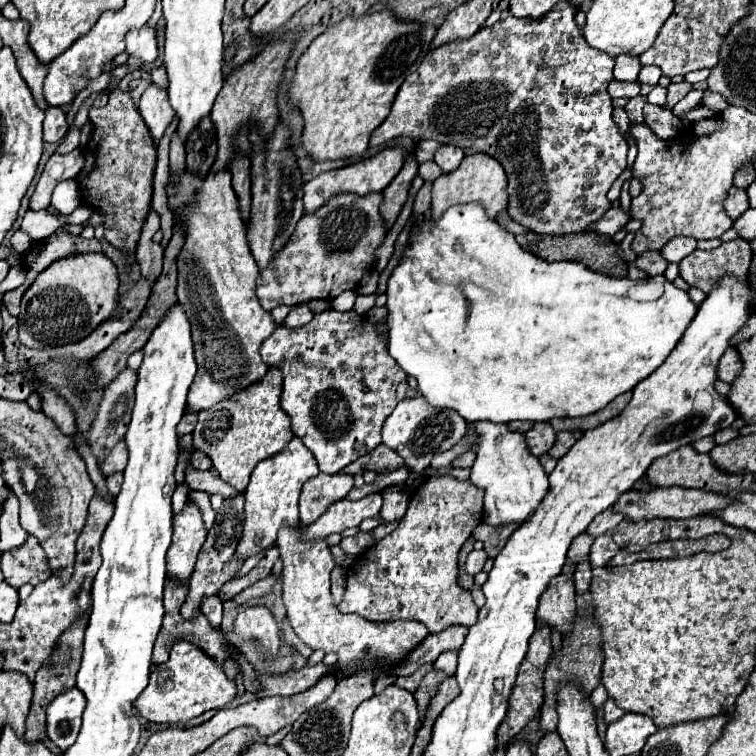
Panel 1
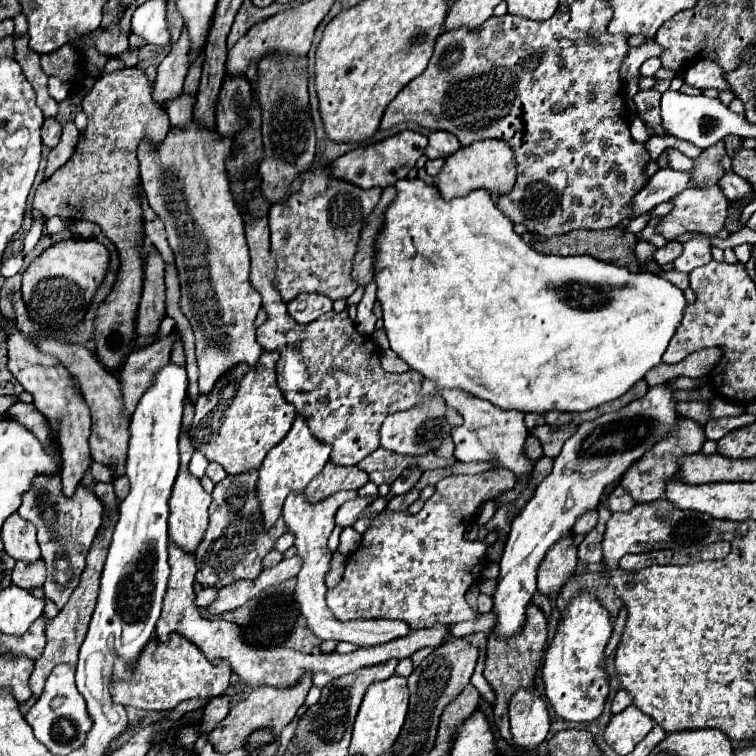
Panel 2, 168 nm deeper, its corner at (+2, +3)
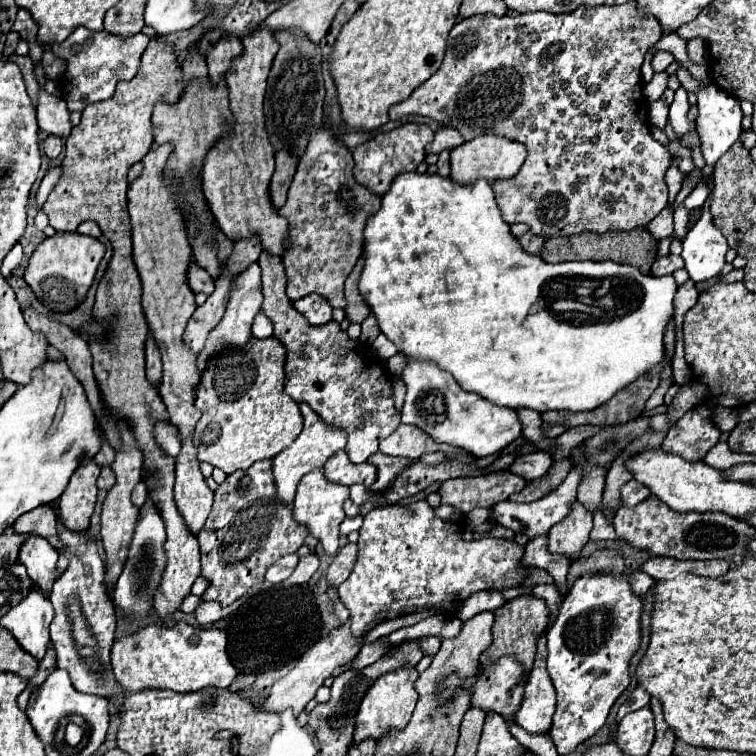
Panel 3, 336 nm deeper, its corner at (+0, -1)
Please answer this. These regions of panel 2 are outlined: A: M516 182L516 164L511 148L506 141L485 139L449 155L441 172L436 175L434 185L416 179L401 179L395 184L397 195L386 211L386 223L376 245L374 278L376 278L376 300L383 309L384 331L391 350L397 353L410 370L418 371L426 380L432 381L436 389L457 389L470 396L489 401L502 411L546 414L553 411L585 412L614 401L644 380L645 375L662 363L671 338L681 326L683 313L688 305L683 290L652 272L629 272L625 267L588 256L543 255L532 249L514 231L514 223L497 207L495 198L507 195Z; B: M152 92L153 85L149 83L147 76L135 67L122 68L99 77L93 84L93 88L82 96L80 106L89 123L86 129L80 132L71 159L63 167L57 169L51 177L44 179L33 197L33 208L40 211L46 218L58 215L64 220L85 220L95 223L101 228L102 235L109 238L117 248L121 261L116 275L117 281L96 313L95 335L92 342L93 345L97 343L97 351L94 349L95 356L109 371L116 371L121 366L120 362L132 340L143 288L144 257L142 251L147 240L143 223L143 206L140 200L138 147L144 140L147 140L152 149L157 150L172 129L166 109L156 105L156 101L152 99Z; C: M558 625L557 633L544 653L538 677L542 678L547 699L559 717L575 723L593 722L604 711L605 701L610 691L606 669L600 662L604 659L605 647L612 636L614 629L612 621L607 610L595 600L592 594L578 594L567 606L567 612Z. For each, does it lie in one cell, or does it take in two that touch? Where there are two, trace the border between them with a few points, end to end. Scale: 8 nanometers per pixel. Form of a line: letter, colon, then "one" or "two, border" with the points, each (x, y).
A: two, border (434, 185), (435, 189), (445, 200), (466, 195), (476, 188), (485, 188), (495, 197)
B: one
C: one

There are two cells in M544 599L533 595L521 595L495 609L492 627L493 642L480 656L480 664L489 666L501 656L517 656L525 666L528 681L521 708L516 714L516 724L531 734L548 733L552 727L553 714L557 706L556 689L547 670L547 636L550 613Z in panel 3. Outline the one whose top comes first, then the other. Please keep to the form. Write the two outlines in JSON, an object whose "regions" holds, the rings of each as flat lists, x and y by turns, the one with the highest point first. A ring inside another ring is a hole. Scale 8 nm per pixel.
{"regions":[[[521,595,507,601,502,607,495,609,495,621,492,627,493,642,480,656,480,664,489,666,501,656,508,654,517,656,525,666,526,673,533,668,533,662,537,652,537,639,548,631,550,613,547,610,544,599,533,595]],[[543,633,537,639,533,668,527,673,524,699,516,714,516,724,531,734,549,732,557,706,556,689,547,670,547,656,547,636]]]}

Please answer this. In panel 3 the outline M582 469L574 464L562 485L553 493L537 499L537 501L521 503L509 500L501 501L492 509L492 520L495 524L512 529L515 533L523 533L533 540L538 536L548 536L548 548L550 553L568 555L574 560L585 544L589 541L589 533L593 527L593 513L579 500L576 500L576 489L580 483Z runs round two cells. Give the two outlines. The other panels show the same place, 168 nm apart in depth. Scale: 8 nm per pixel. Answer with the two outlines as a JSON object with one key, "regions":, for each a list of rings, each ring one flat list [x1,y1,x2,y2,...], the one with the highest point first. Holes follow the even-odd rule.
{"regions":[[[574,464,571,471,562,485,559,485,558,489,555,489,553,493,537,499,537,501,521,503,513,502,509,500,501,501,497,505,494,505,492,509,492,520,495,524,502,525,506,528,512,529,515,533,523,533,527,535,527,538,533,540,538,536,548,536,549,529,553,525,563,520,571,510,573,501,576,500,576,489,580,483,582,469,578,465]],[[579,500,573,501,568,515,549,529,550,553,568,555,574,560,590,539,593,513,584,508]]]}

